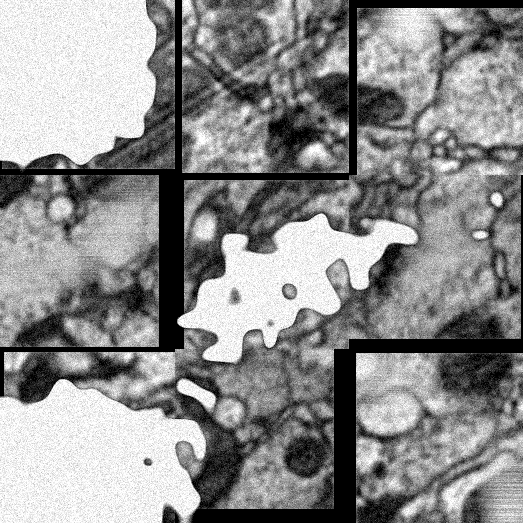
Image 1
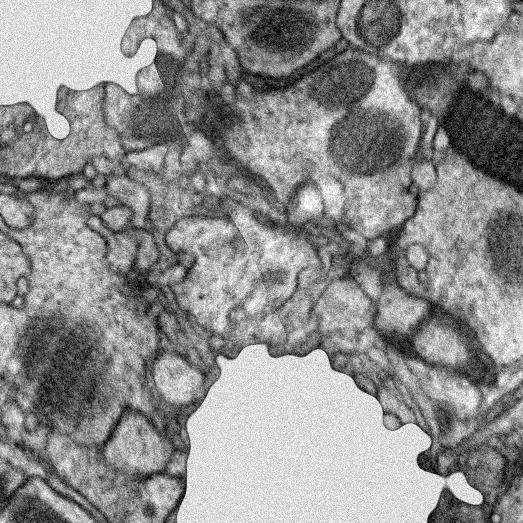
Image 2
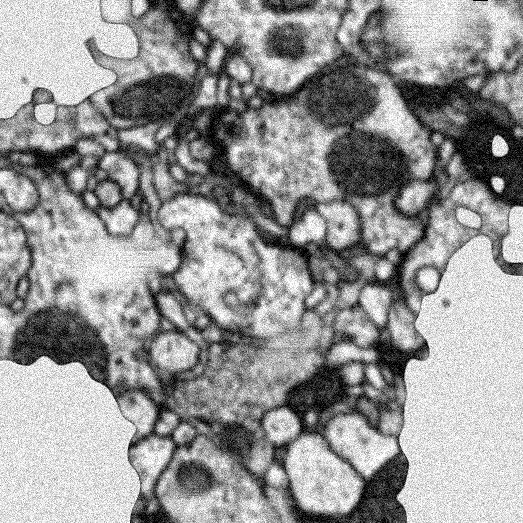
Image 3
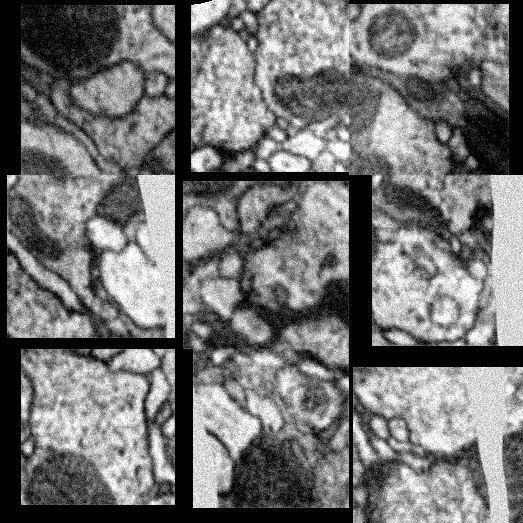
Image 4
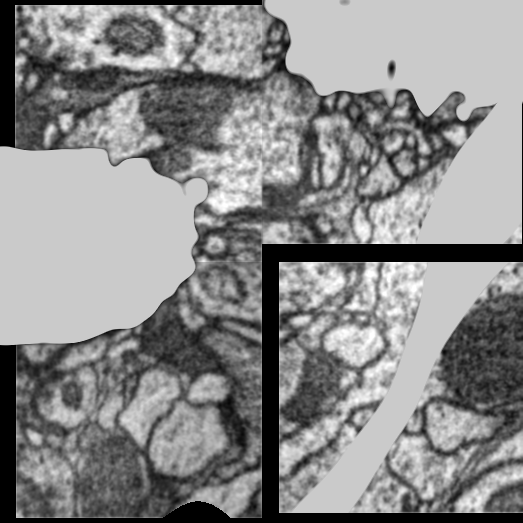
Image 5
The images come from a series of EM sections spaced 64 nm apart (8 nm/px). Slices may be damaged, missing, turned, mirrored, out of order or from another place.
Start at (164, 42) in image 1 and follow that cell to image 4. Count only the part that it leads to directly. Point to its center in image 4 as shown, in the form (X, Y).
(436, 22)

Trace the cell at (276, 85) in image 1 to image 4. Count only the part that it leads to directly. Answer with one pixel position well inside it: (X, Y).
(399, 429)

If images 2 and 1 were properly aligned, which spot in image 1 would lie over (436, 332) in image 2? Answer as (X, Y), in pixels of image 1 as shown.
(56, 341)

